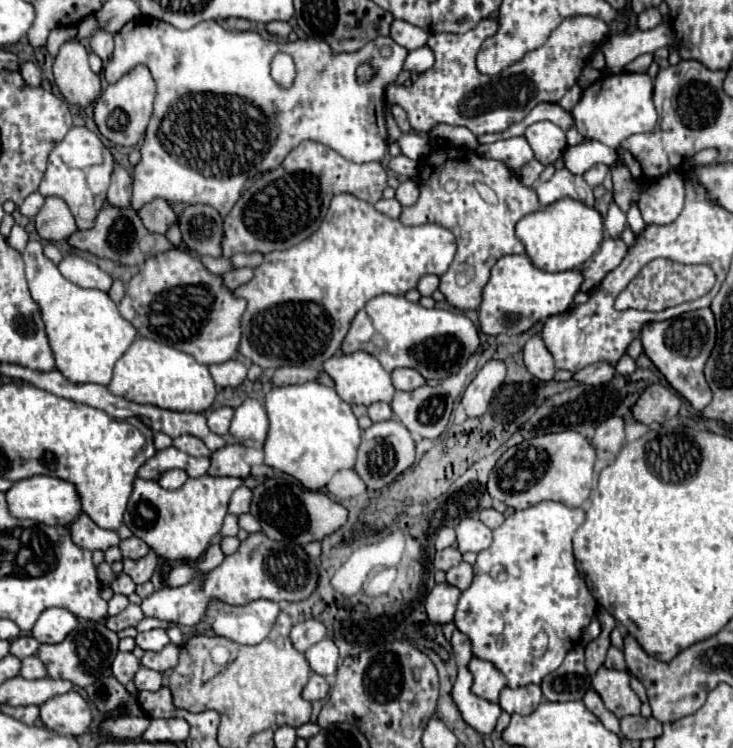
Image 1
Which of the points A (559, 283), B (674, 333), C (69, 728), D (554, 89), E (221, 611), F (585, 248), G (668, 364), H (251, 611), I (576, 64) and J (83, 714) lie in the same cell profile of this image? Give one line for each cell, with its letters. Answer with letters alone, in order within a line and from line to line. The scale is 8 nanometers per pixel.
A
B G
C J
D I
E H
F

